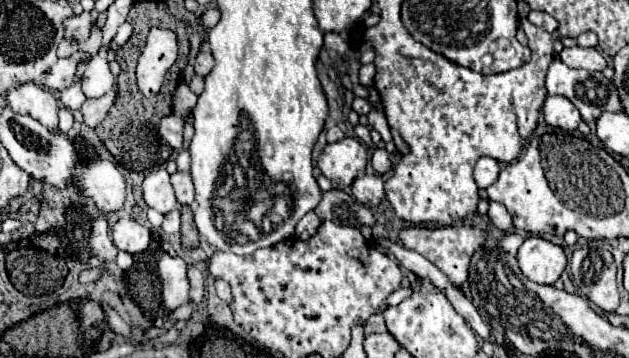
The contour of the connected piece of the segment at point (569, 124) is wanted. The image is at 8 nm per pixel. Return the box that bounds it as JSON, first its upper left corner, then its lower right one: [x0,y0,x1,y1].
[542,95,582,131]

